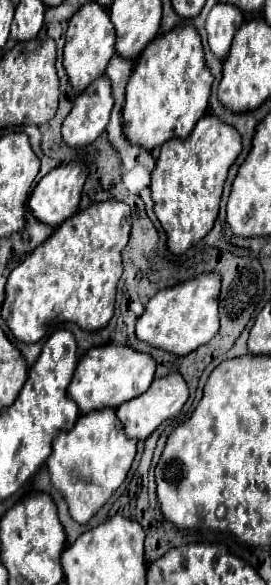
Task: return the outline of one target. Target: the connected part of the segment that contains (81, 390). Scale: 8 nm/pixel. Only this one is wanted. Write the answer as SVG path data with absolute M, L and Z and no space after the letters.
M114 343L102 345L102 347L92 347L82 361L78 363L74 377L70 381L70 385L66 387L68 397L78 405L80 413L90 413L102 407L120 407L122 403L134 399L136 395L140 395L142 391L146 391L150 387L150 383L154 381L154 371L156 371L156 361L146 355L146 353L138 353L130 347L120 347Z

